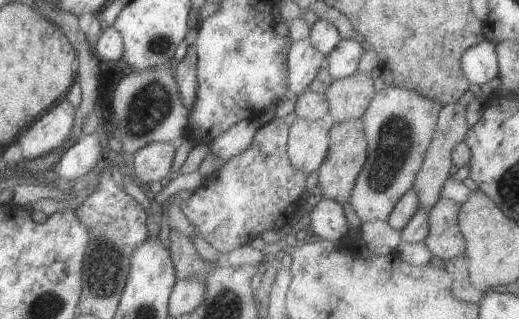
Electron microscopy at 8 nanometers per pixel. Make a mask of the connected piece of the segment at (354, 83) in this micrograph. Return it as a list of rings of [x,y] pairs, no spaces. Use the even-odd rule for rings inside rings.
[[[360,70],[344,79],[333,79],[325,92],[330,104],[328,120],[340,124],[361,118],[376,91],[369,73]]]

